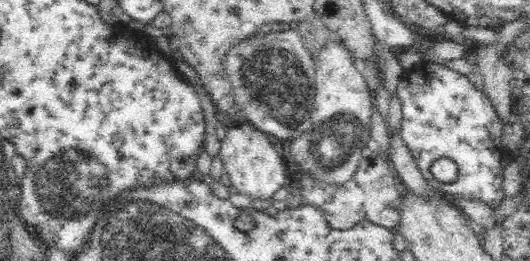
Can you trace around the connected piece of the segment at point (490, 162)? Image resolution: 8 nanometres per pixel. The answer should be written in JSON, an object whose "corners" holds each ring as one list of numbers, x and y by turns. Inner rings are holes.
{"corners":[[422,61,401,77,397,96,401,103,400,135,432,191,442,194,458,207,459,202,468,197,482,201,492,209,500,205,505,199,502,157,508,152,501,142,503,123,485,91,478,90,466,76,447,66],[444,157,458,166,458,177,449,185,438,182,430,172,432,163]]}

